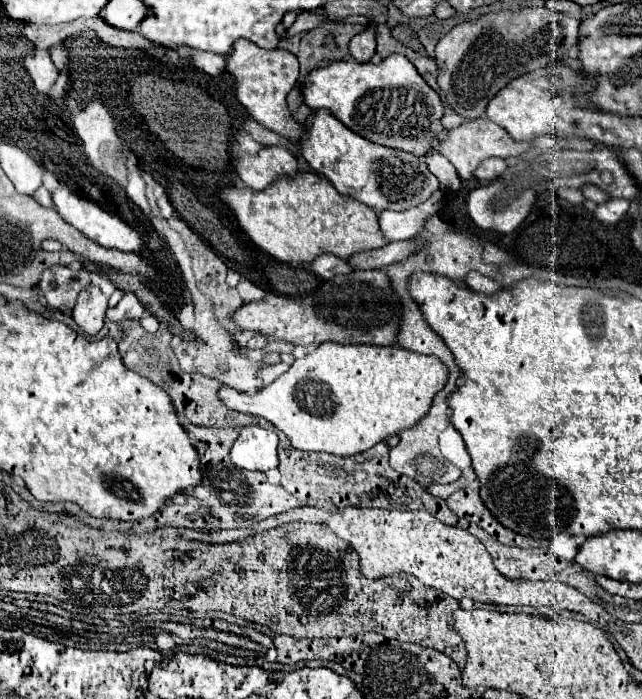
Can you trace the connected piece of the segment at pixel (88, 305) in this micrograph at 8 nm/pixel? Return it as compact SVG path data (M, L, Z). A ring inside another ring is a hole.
M90 284L90 288L84 288L78 294L76 306L72 310L72 318L84 332L96 334L104 324L106 310L108 310L108 298L102 294L100 286Z

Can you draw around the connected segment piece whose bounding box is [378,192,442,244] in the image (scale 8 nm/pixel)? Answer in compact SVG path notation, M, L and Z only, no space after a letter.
M436 192L432 198L428 198L418 208L404 210L404 212L392 212L392 210L380 212L378 224L384 234L384 240L392 244L398 240L408 240L414 234L418 234L418 230L424 226L426 216L432 216L440 210L440 198L442 198L442 192Z

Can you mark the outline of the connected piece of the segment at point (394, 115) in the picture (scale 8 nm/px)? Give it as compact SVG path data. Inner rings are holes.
M392 54L378 64L338 60L324 68L316 68L306 76L302 94L312 110L330 110L344 126L362 138L380 146L410 152L418 158L434 152L446 136L446 128L440 122L446 110L442 98L426 84L426 80L422 80L422 76L418 76L414 64L402 54Z

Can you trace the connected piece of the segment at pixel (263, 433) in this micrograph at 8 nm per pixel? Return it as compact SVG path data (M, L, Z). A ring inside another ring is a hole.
M242 426L230 450L230 460L238 468L268 472L278 466L278 436L262 426Z

